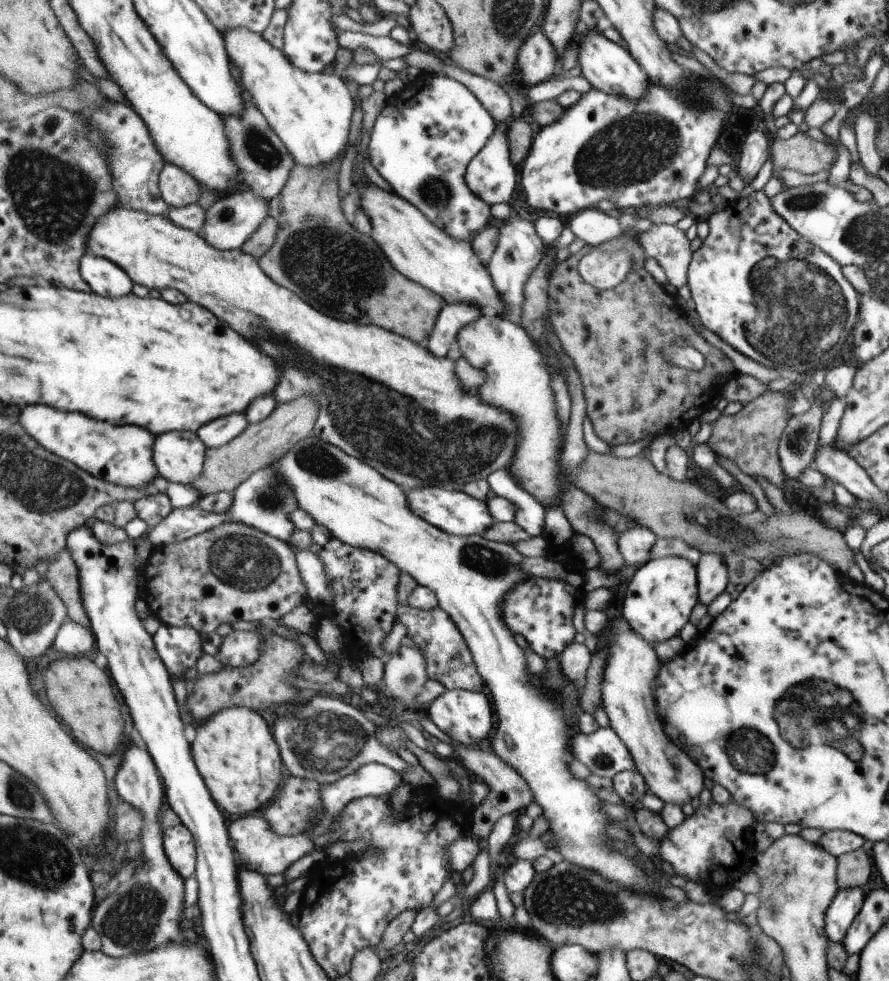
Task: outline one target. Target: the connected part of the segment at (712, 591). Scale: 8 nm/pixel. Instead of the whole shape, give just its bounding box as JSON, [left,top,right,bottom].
[698,553,729,606]

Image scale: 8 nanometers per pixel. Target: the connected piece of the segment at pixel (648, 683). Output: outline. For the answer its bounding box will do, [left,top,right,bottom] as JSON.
[600,617,701,808]

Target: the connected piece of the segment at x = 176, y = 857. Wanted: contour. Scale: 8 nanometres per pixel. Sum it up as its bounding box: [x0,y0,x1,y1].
[164,824,198,878]

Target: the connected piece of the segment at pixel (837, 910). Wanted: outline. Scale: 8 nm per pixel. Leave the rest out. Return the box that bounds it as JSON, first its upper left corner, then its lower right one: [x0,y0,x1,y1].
[825,887,865,942]

